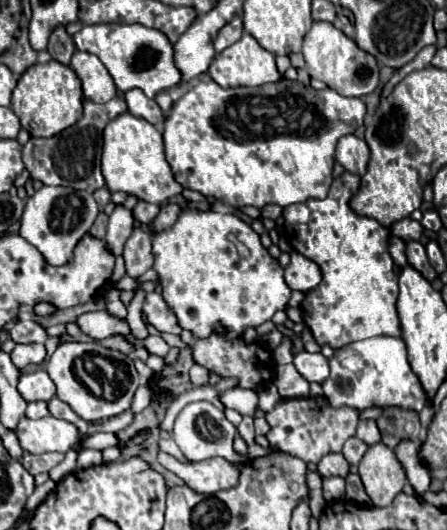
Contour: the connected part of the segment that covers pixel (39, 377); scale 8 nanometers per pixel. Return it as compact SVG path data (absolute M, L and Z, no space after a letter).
M34 371L20 377L18 391L24 401L50 401L56 395L56 387L46 371Z

